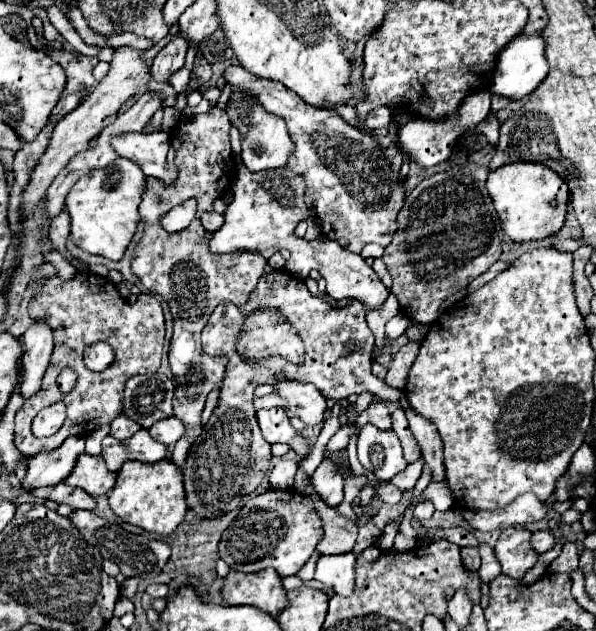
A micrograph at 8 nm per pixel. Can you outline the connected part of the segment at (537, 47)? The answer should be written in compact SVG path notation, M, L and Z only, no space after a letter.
M541 32L531 36L521 34L513 42L509 42L507 48L499 54L491 92L499 96L507 96L511 100L521 100L523 96L531 94L547 78L547 72L549 72L549 62L545 58L545 38L541 36Z

